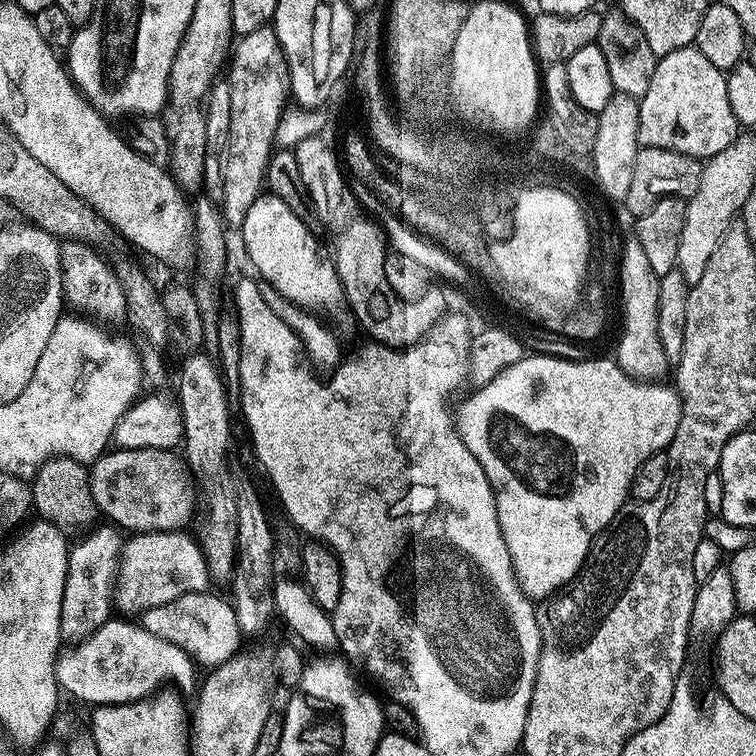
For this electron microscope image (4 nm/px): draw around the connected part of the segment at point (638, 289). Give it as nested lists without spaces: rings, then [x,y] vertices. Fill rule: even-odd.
[[[639,252],[621,253],[618,258],[620,296],[624,299],[624,333],[616,344],[614,359],[627,376],[639,382],[660,382],[670,372],[667,352],[660,341],[658,294],[660,277],[650,270],[650,262]]]

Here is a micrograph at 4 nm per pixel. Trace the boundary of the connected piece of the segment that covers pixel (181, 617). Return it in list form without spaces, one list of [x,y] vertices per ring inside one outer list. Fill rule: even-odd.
[[[211,591],[191,592],[174,602],[154,606],[144,612],[143,626],[154,634],[154,638],[162,638],[178,646],[197,665],[205,664],[208,670],[217,668],[241,651],[242,631],[233,605],[227,599],[224,601],[222,597],[212,595]]]

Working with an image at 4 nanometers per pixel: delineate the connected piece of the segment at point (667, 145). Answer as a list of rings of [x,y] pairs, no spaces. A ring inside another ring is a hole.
[[[695,46],[659,57],[650,86],[646,86],[646,94],[638,103],[638,138],[645,148],[674,150],[703,162],[726,150],[738,135],[734,110],[730,110],[730,98],[726,98],[726,75]]]

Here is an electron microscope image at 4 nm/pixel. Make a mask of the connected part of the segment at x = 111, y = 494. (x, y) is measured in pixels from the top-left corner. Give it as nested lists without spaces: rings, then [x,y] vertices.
[[[167,448],[105,451],[103,456],[92,461],[88,478],[97,509],[103,515],[105,512],[117,529],[128,534],[187,529],[198,508],[198,489],[187,464],[176,454]]]

